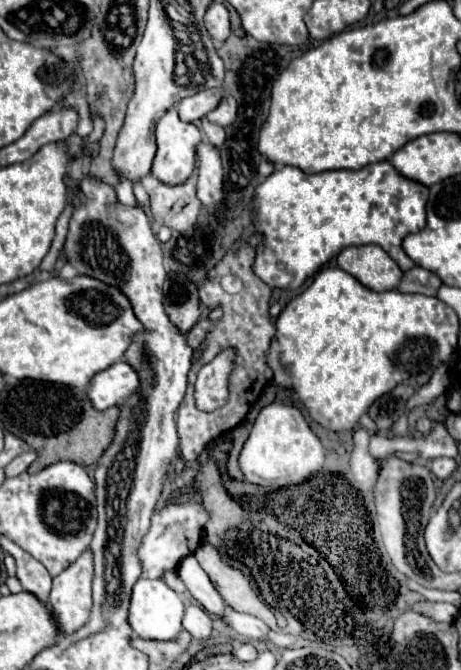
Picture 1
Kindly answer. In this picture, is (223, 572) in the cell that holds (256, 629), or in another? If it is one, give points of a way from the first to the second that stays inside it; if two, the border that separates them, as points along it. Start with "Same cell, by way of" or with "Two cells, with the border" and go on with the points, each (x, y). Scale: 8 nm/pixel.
Two cells, with the border (226, 605), (232, 607), (235, 611), (254, 615), (265, 623)

